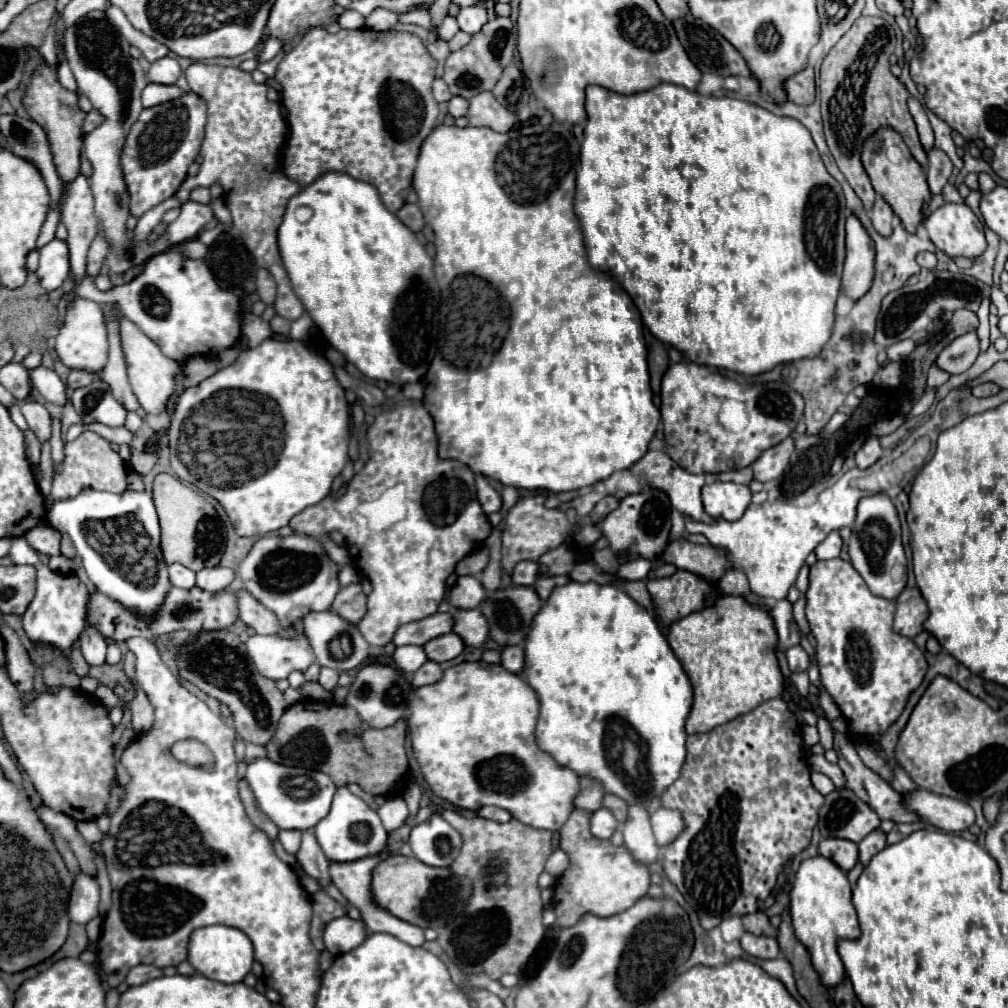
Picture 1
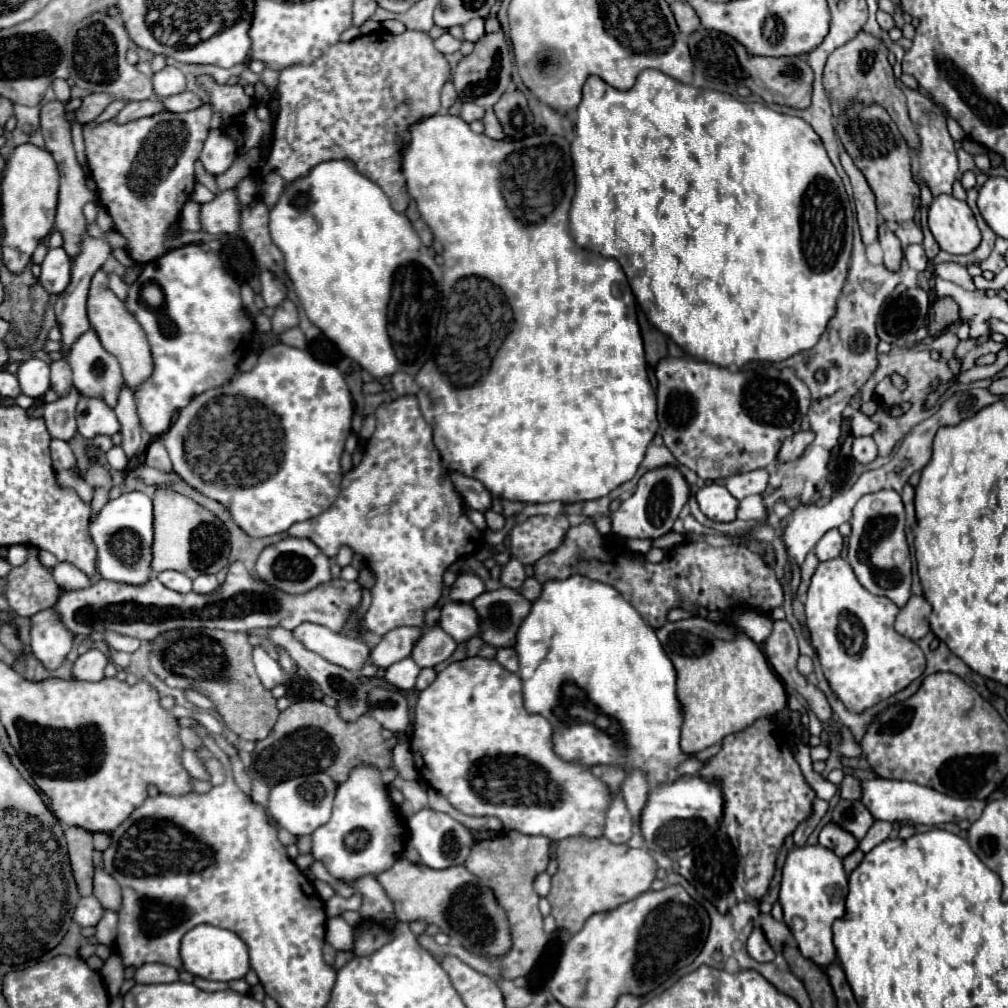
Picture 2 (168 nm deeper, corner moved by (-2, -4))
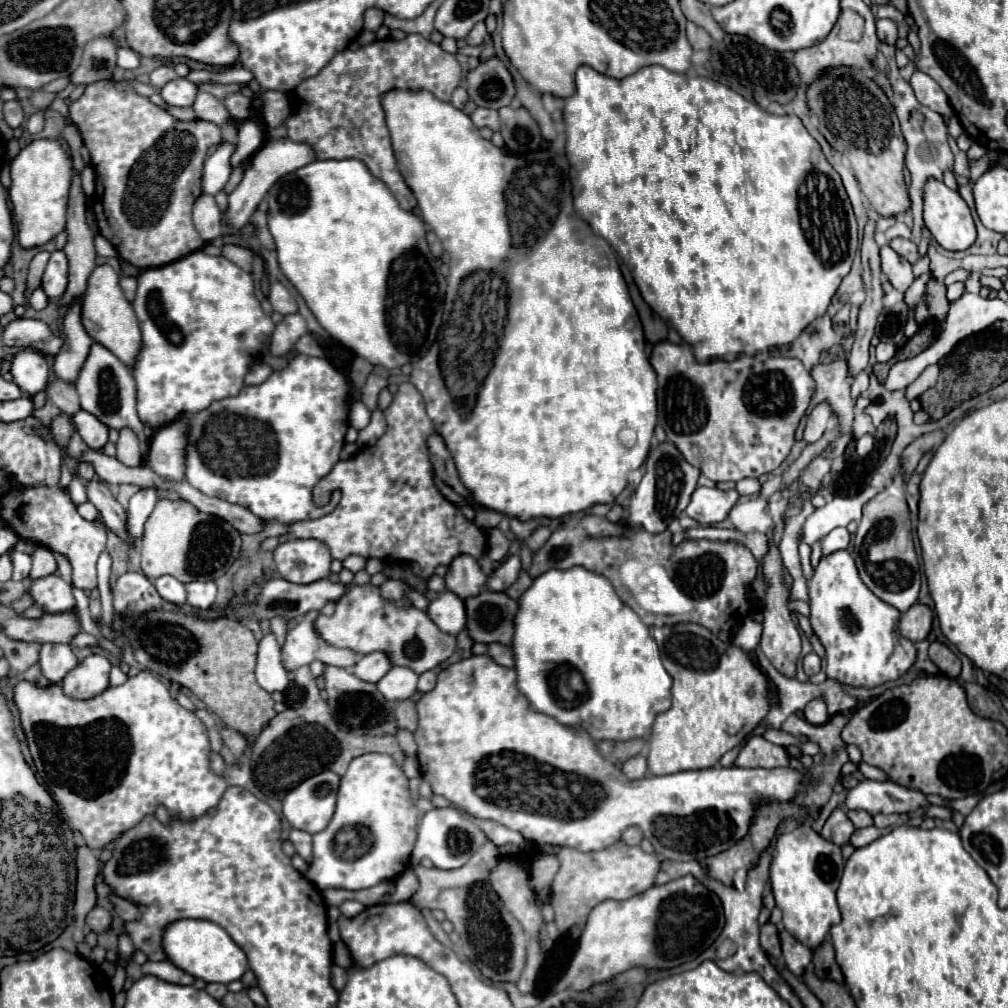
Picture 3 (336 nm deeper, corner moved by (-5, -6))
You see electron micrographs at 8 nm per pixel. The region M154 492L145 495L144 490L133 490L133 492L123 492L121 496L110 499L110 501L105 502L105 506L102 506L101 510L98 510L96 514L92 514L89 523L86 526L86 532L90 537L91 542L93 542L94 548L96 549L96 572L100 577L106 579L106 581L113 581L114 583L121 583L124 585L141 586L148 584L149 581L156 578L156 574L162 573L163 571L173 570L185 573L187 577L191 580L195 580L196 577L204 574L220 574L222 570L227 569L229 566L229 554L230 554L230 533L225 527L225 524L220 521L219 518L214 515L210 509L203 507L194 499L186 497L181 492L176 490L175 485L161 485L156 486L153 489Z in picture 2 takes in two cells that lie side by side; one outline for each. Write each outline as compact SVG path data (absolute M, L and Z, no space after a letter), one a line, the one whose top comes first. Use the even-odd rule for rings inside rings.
M175 485L156 486L151 493L154 516L153 572L173 570L185 573L191 580L204 574L220 574L229 566L230 533L225 524L210 509L176 490Z
M133 490L133 492L123 492L121 496L105 502L101 510L92 514L86 526L86 532L96 549L96 572L106 581L121 583L124 585L141 586L148 584L156 578L153 572L153 540L154 540L154 516L152 496L145 495L144 490Z

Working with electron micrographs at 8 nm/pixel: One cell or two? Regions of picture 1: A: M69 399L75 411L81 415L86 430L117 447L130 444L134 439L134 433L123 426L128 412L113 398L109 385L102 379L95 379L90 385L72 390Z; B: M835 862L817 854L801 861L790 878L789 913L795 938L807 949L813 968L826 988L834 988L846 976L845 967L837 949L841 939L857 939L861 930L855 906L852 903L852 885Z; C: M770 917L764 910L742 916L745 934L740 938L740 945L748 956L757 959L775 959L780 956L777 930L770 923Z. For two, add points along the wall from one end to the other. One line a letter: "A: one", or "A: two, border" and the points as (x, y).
A: two, border (86, 426), (90, 422), (95, 421), (114, 427), (122, 426)
B: one
C: two, border (745, 932), (760, 934), (775, 936)

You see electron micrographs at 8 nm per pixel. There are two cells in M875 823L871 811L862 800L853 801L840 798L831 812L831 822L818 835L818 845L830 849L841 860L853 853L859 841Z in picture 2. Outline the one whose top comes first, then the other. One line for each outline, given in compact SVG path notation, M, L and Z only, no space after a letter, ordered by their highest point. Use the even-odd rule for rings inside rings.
M840 798L831 812L830 823L851 833L859 842L875 823L875 817L865 807L862 800L853 801Z
M828 823L820 831L818 845L830 849L841 860L845 859L849 853L853 853L859 845L851 833L837 828L833 823Z

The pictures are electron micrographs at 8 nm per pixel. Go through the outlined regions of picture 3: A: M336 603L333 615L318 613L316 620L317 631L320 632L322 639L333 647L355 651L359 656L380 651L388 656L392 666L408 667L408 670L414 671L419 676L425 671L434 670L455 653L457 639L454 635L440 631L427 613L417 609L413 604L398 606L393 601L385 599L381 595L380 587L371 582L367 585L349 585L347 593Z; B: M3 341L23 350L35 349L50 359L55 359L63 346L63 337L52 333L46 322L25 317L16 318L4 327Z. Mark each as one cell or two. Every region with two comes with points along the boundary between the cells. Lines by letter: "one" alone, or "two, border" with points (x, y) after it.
A: one
B: one

